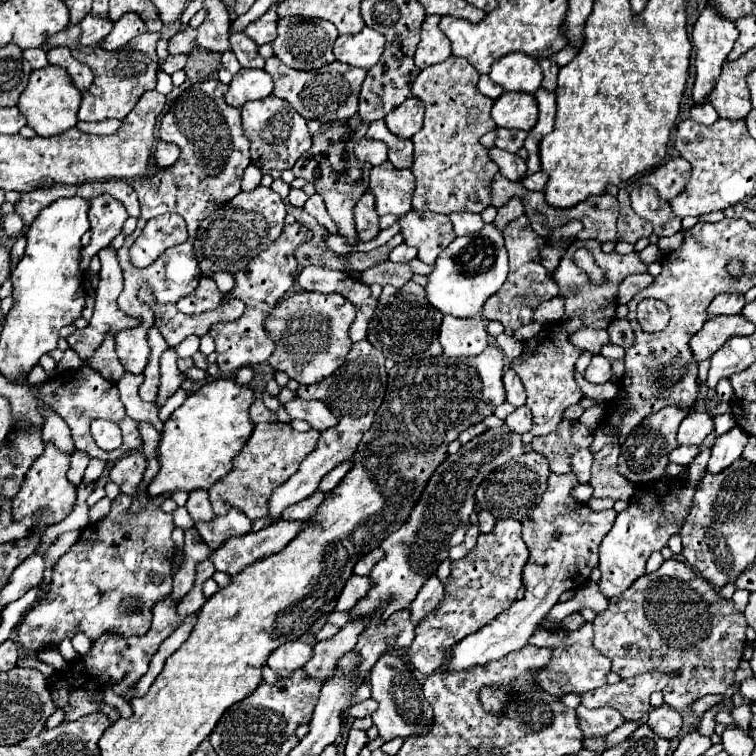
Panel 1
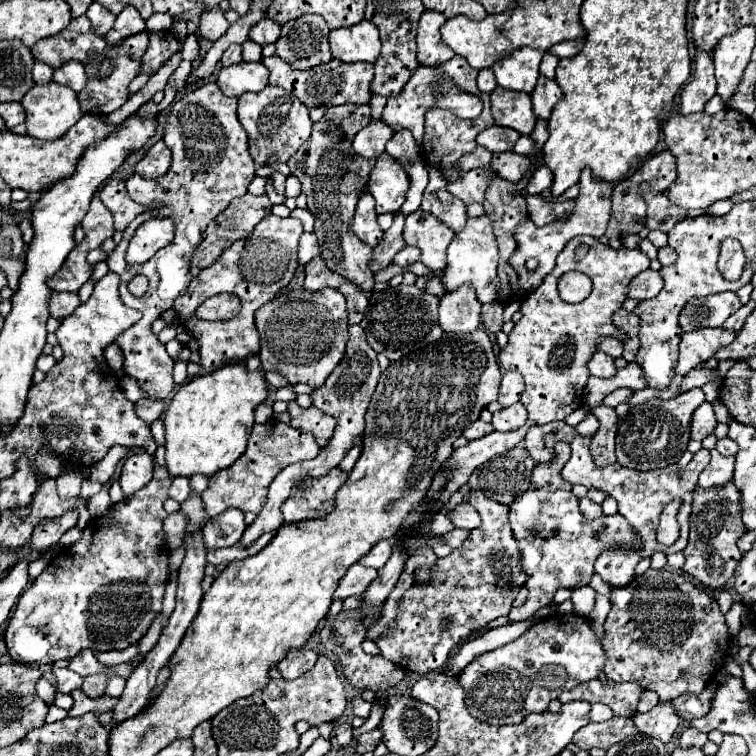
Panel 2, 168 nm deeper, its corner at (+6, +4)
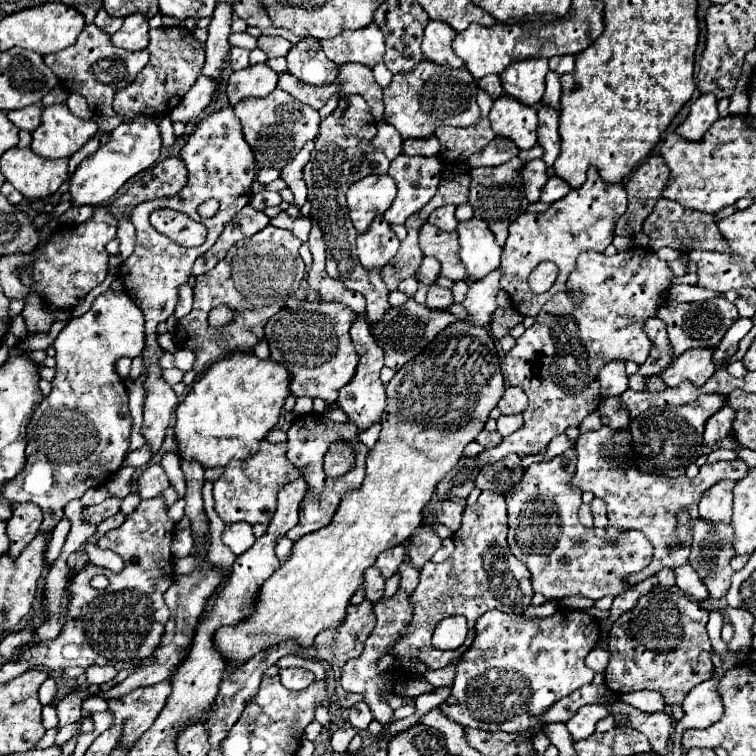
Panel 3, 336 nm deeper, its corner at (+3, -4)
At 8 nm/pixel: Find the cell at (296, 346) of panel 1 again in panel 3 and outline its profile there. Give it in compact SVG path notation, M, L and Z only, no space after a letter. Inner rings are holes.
M303 302L295 310L283 308L279 310L279 314L275 314L275 318L269 318L265 326L265 340L269 342L271 348L271 360L285 366L287 372L291 374L291 384L289 384L291 394L295 394L297 398L317 396L329 404L335 402L337 390L351 380L357 366L357 352L349 338L349 328L355 322L355 318L357 318L355 312L351 312L341 302Z

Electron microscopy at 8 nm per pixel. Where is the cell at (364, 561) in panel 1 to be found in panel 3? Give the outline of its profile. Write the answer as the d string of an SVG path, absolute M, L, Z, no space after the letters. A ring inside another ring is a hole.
M395 546L395 548L389 548L389 550L379 554L379 558L375 562L375 568L383 574L385 580L391 578L397 572L399 564L403 562L403 550L405 550L403 546Z

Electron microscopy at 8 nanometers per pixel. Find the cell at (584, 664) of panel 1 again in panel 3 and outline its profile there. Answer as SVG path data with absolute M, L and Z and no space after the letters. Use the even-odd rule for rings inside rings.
M559 608L549 618L535 618L527 622L523 622L523 618L517 614L489 610L477 620L475 628L477 636L473 640L473 646L457 666L451 696L439 706L449 720L465 728L523 734L523 730L531 730L531 726L539 726L539 718L549 706L553 706L553 702L589 684L595 676L595 672L585 666L585 658L599 640L599 622L581 610Z

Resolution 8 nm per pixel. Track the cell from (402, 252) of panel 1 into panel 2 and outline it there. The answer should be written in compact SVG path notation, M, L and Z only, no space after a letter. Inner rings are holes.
M406 246L404 250L400 250L400 252L396 254L394 264L398 264L400 268L408 268L410 264L414 264L414 262L418 262L418 260L420 260L420 250L416 250L416 248L412 248L412 246Z

